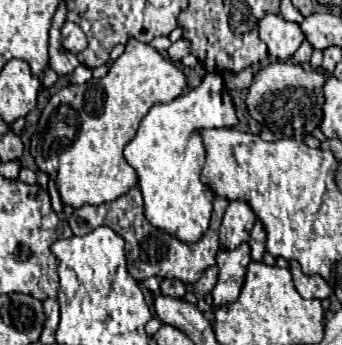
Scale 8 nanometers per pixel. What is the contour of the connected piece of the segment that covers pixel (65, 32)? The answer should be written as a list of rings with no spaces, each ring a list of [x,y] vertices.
[[[66,21],[62,27],[62,47],[70,53],[80,53],[86,47],[86,35],[72,21]]]

